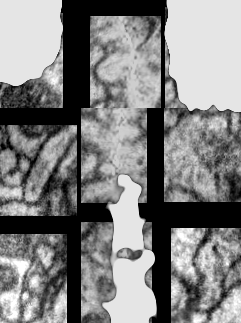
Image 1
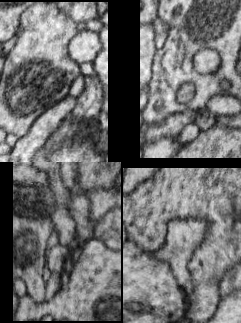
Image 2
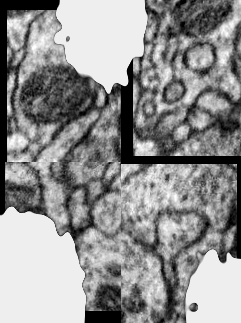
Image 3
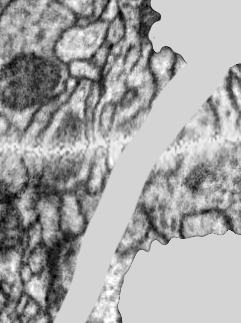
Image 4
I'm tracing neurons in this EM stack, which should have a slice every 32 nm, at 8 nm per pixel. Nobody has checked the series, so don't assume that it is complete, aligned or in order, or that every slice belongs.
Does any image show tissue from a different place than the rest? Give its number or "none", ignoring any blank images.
none

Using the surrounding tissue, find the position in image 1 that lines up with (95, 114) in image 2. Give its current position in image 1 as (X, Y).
(92, 114)

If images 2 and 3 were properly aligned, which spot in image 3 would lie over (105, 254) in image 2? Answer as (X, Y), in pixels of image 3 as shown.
(102, 241)

